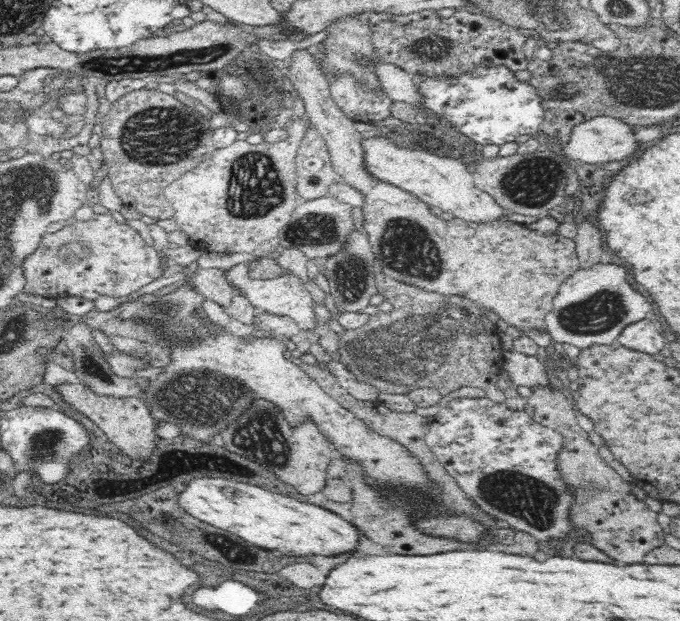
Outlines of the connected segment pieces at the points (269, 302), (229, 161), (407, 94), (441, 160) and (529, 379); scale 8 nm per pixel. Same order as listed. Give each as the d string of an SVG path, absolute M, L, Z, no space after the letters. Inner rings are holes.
M242 262L231 266L224 270L226 281L235 289L238 289L239 294L246 297L253 304L257 311L261 310L266 313L290 317L300 325L300 328L313 330L316 324L314 317L314 309L312 309L312 297L306 291L306 286L292 273L291 270L284 269L285 274L272 279L258 279L250 277L251 266L250 262Z
M234 139L224 150L216 146L218 150L212 154L212 158L202 162L202 168L206 170L206 166L214 166L222 174L240 176L244 174L244 168L240 166L250 166L252 158L256 156L256 178L208 178L204 176L206 172L202 172L200 188L200 166L196 166L198 178L190 178L190 172L186 172L182 178L165 188L164 194L176 210L173 218L176 218L177 228L188 235L190 246L200 252L244 252L258 256L266 256L276 249L279 250L280 228L290 222L297 208L295 159L300 143L280 144L265 141L254 146L244 140ZM264 202L272 202L272 206L266 210L262 208Z
M376 63L375 71L382 83L384 92L396 102L419 106L420 95L416 91L413 75L390 63Z
M366 135L363 148L366 152L364 167L374 178L408 191L417 196L428 207L440 208L444 213L471 223L490 223L507 220L509 215L493 200L487 192L480 190L473 182L470 168L454 158L440 157L430 152L420 152L404 146L398 146L397 137L379 135L373 138Z
M513 347L503 350L501 364L511 380L519 386L546 386L548 383L546 363Z

